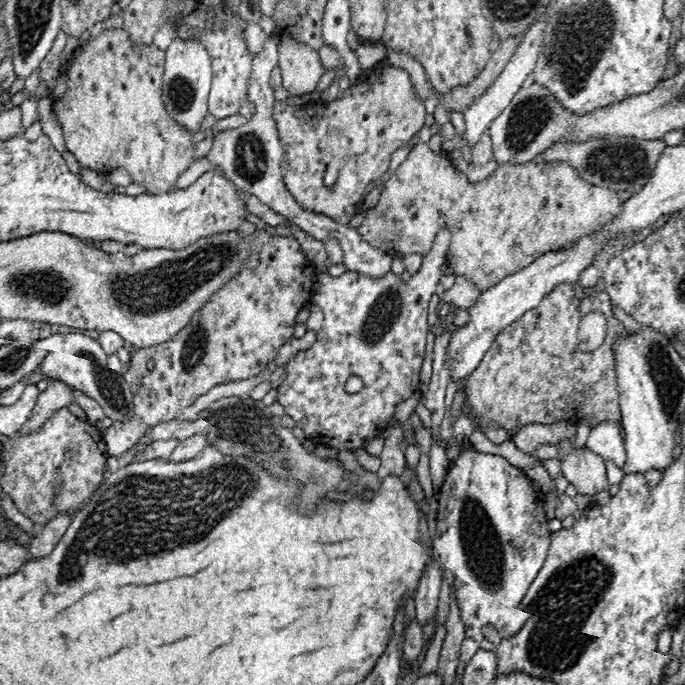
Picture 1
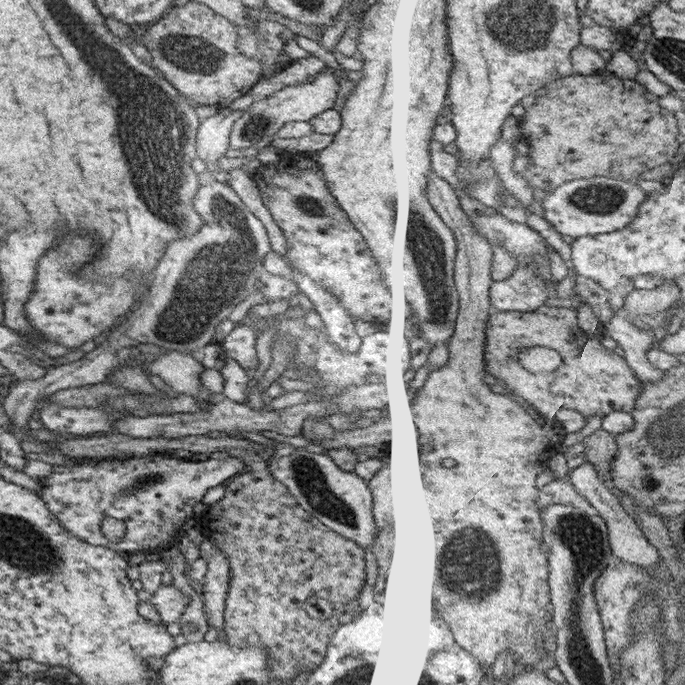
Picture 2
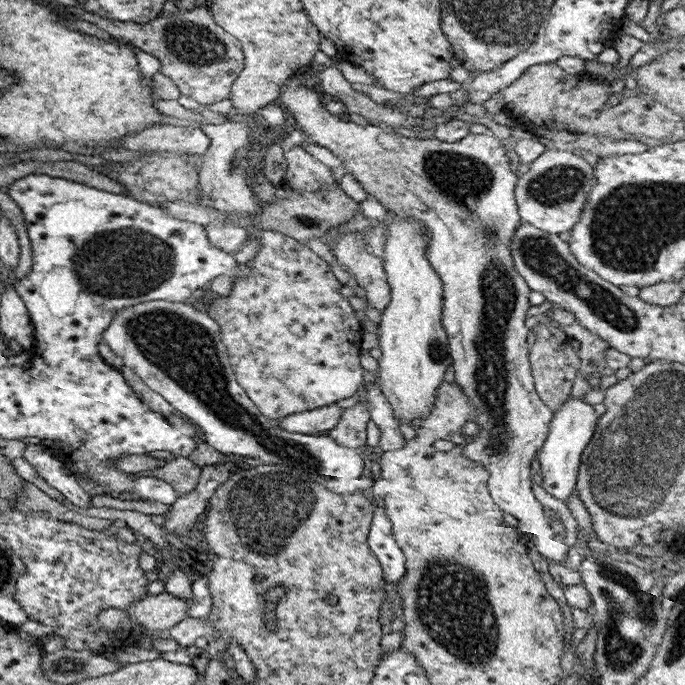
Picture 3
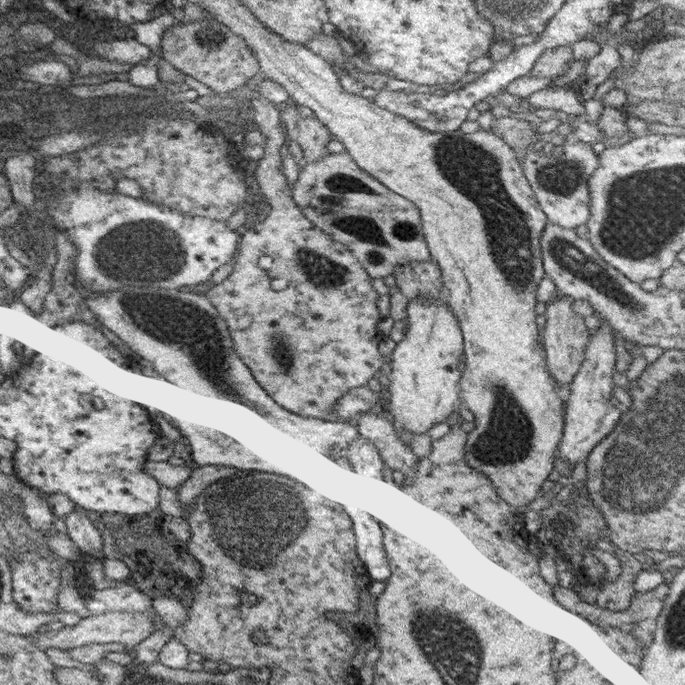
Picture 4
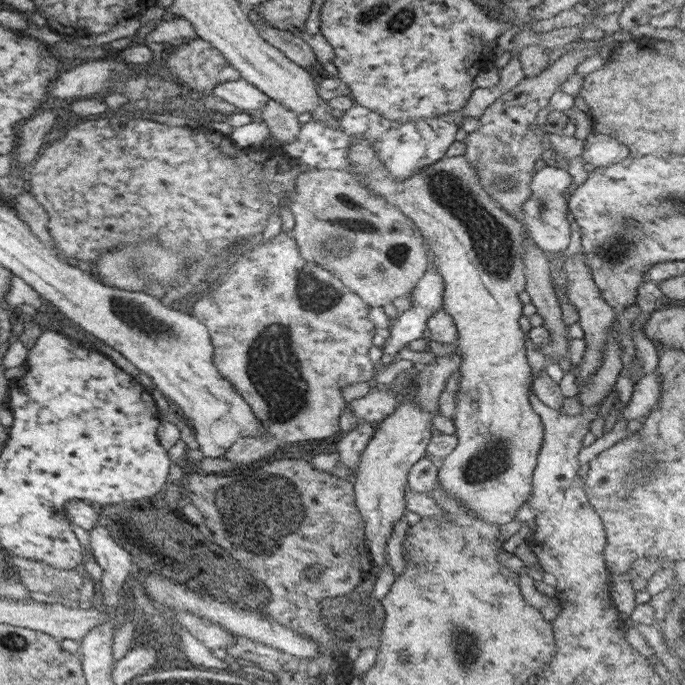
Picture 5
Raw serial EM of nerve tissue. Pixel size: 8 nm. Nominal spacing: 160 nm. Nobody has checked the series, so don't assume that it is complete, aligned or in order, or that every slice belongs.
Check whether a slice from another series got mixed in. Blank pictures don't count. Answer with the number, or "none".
none

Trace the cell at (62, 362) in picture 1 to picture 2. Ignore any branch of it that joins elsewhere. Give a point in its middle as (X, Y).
(296, 103)

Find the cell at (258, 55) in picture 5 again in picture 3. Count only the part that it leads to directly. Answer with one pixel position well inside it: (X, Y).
(462, 192)

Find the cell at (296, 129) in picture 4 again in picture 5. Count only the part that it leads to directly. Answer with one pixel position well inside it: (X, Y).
(283, 126)

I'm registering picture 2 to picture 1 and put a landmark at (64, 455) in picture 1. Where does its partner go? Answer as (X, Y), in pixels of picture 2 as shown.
(219, 61)

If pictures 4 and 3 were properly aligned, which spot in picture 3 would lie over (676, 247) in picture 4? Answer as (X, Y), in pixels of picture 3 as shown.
(659, 260)

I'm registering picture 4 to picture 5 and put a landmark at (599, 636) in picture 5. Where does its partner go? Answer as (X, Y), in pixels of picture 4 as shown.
(605, 626)

